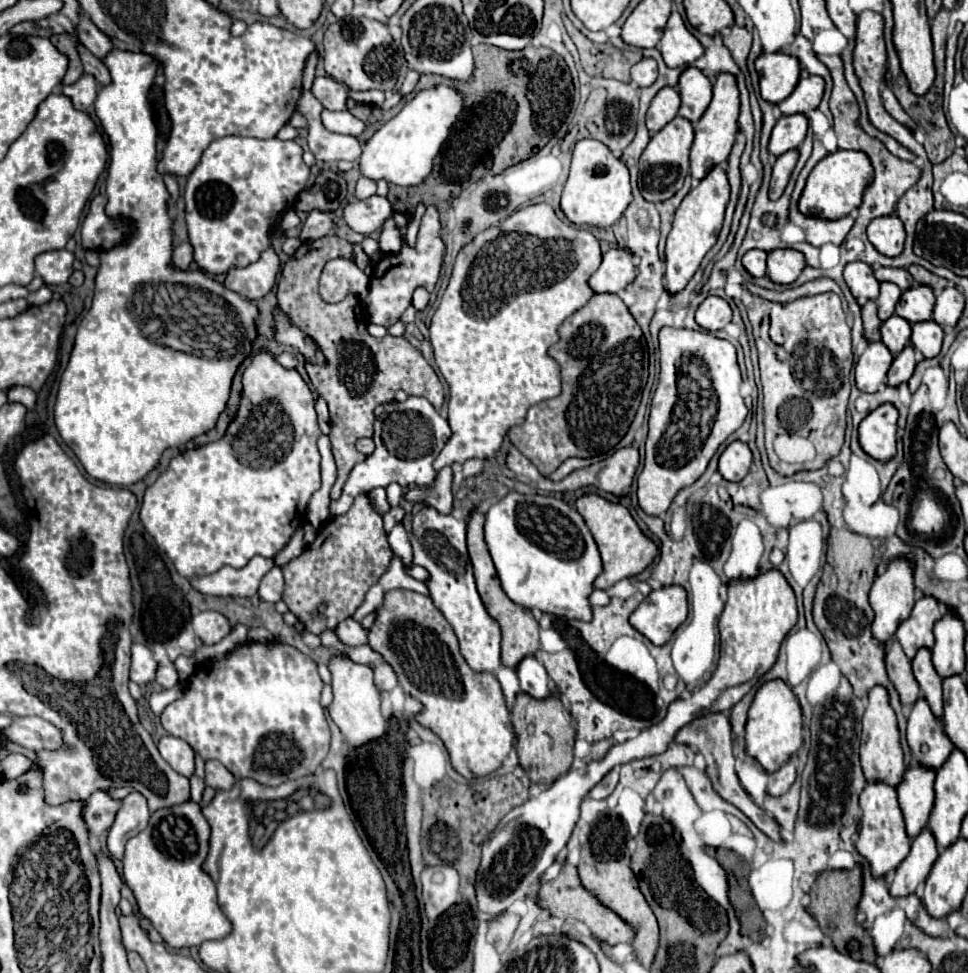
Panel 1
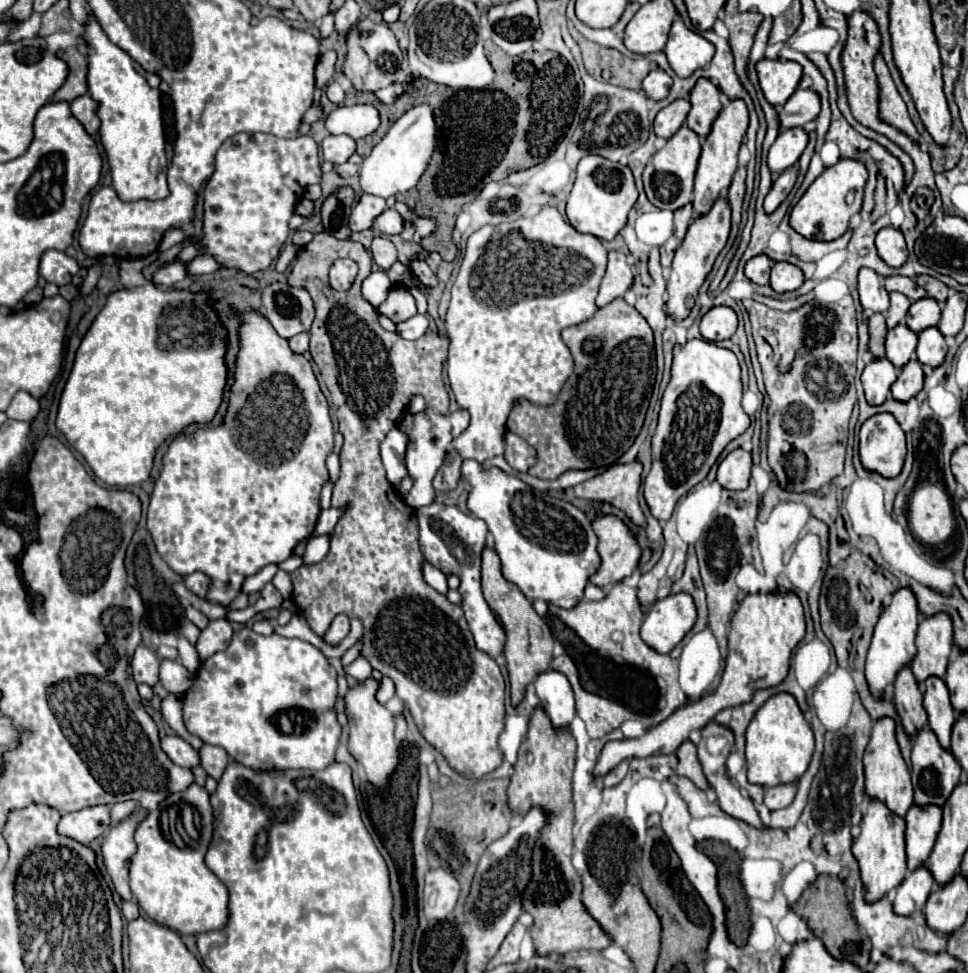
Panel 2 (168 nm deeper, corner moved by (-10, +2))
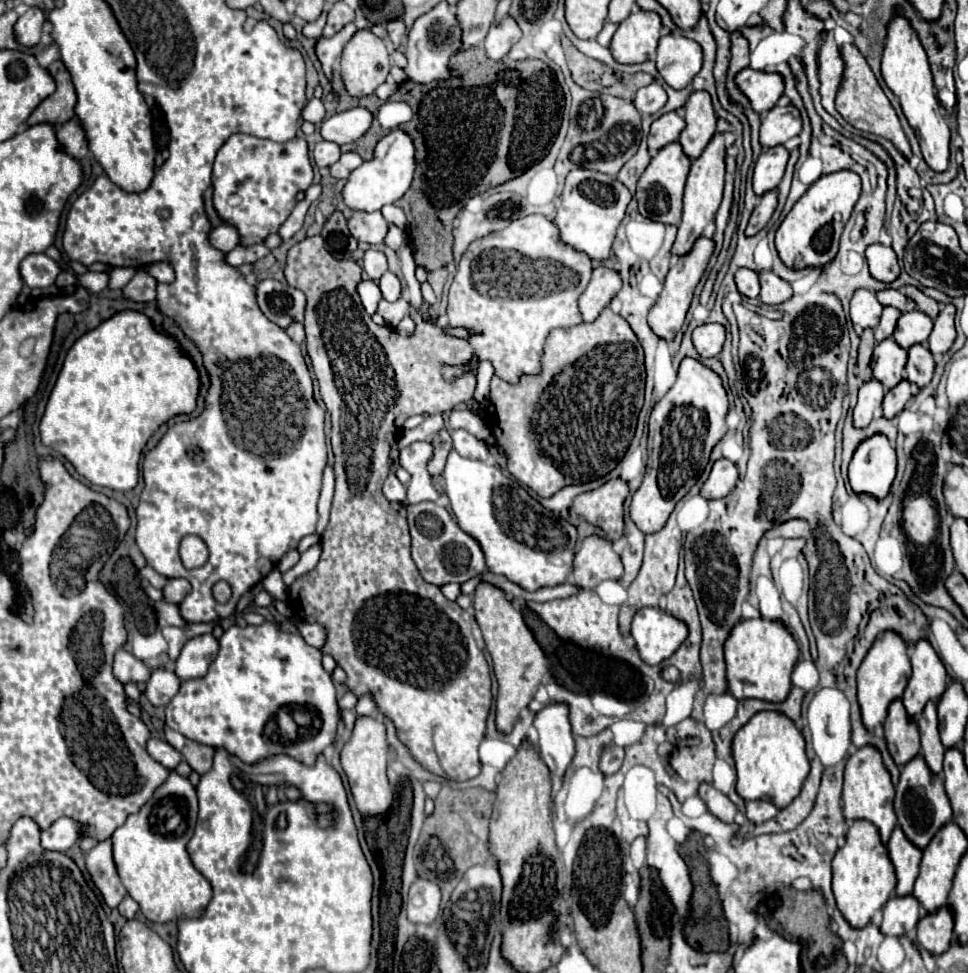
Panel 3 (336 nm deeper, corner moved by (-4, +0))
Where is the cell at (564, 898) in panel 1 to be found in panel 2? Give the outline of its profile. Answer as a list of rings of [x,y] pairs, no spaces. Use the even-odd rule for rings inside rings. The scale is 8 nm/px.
[[[535,707],[527,737],[521,743],[515,773],[509,785],[509,805],[527,811],[537,805],[549,813],[549,827],[541,831],[533,849],[533,879],[523,895],[523,909],[533,915],[533,939],[537,953],[565,955],[577,949],[605,949],[613,943],[609,933],[589,915],[581,901],[581,877],[571,865],[573,853],[573,767],[577,743],[569,727],[553,727],[543,707]]]

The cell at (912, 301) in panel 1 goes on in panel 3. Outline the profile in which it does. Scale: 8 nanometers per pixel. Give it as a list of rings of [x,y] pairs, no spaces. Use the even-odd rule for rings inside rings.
[[[915,309],[899,317],[893,339],[897,341],[899,347],[909,351],[913,345],[925,345],[931,335],[931,329],[933,329],[933,321],[919,309]]]

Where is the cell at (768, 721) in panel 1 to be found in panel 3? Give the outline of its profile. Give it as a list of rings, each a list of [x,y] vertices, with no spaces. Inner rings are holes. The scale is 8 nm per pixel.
[[[777,711],[755,713],[755,717],[735,733],[731,755],[737,769],[735,789],[745,801],[769,801],[775,807],[785,809],[799,795],[803,781],[809,775],[805,739],[793,721]]]

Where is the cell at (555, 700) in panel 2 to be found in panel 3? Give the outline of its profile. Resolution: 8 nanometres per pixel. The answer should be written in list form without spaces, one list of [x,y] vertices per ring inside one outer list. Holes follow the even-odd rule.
[[[551,703],[535,717],[539,733],[539,755],[551,771],[553,779],[561,779],[575,755],[575,743],[567,717],[567,705]]]

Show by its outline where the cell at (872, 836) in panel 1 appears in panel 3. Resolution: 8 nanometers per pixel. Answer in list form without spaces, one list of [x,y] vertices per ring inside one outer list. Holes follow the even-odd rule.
[[[855,821],[855,825],[849,825],[845,845],[833,859],[831,889],[837,909],[853,929],[869,925],[873,915],[891,899],[895,891],[895,869],[891,869],[891,861],[887,861],[887,847],[879,845],[875,825],[867,825],[867,821]]]

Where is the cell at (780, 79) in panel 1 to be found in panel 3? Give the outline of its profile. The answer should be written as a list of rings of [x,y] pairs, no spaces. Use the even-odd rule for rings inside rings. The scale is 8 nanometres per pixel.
[[[743,69],[735,77],[735,85],[749,99],[755,113],[765,113],[783,95],[783,77],[777,73],[763,73],[753,69]]]

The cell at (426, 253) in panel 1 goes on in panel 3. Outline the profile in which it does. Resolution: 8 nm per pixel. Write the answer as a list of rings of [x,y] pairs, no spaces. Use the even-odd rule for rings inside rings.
[[[381,299],[381,301],[379,301],[379,307],[377,307],[377,313],[385,319],[385,323],[387,323],[389,327],[397,327],[397,323],[399,323],[403,317],[407,317],[407,305],[409,305],[409,303],[407,303],[405,299],[397,299],[397,301],[393,301],[393,303]]]

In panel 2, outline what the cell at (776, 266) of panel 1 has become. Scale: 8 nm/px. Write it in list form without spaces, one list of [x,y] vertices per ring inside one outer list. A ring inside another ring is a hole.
[[[775,261],[773,269],[771,269],[771,287],[777,293],[785,293],[785,291],[793,291],[797,287],[801,287],[805,281],[803,271],[787,261]]]

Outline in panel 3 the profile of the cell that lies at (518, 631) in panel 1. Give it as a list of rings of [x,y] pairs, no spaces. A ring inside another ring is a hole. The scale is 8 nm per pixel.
[[[481,583],[475,591],[473,599],[475,619],[481,627],[487,651],[493,661],[493,673],[497,679],[497,705],[495,705],[495,725],[501,733],[511,733],[515,721],[519,719],[519,713],[529,705],[533,699],[537,687],[541,685],[543,675],[549,671],[547,659],[537,645],[533,633],[527,629],[521,611],[511,607],[511,601],[505,597],[505,593],[489,583]]]

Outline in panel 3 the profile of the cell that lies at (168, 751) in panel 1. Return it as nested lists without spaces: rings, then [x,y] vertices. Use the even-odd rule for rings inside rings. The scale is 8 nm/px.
[[[149,739],[147,741],[147,751],[149,751],[149,755],[157,761],[157,763],[161,763],[163,767],[167,767],[167,769],[175,769],[177,765],[179,765],[179,761],[183,759],[181,757],[181,753],[177,753],[167,741],[163,741],[163,739]]]

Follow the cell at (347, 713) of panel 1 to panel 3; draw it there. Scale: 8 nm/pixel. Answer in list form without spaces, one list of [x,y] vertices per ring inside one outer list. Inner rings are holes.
[[[357,717],[353,735],[341,751],[341,765],[349,779],[351,795],[355,799],[355,805],[361,817],[385,815],[393,805],[393,791],[385,773],[387,757],[389,757],[389,747],[385,739],[385,725],[373,717]]]

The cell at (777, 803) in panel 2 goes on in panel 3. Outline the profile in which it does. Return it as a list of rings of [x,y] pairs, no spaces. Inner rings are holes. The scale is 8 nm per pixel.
[[[749,801],[745,815],[751,823],[759,825],[759,823],[773,819],[777,813],[779,813],[779,809],[775,809],[775,805],[771,805],[769,801]]]

